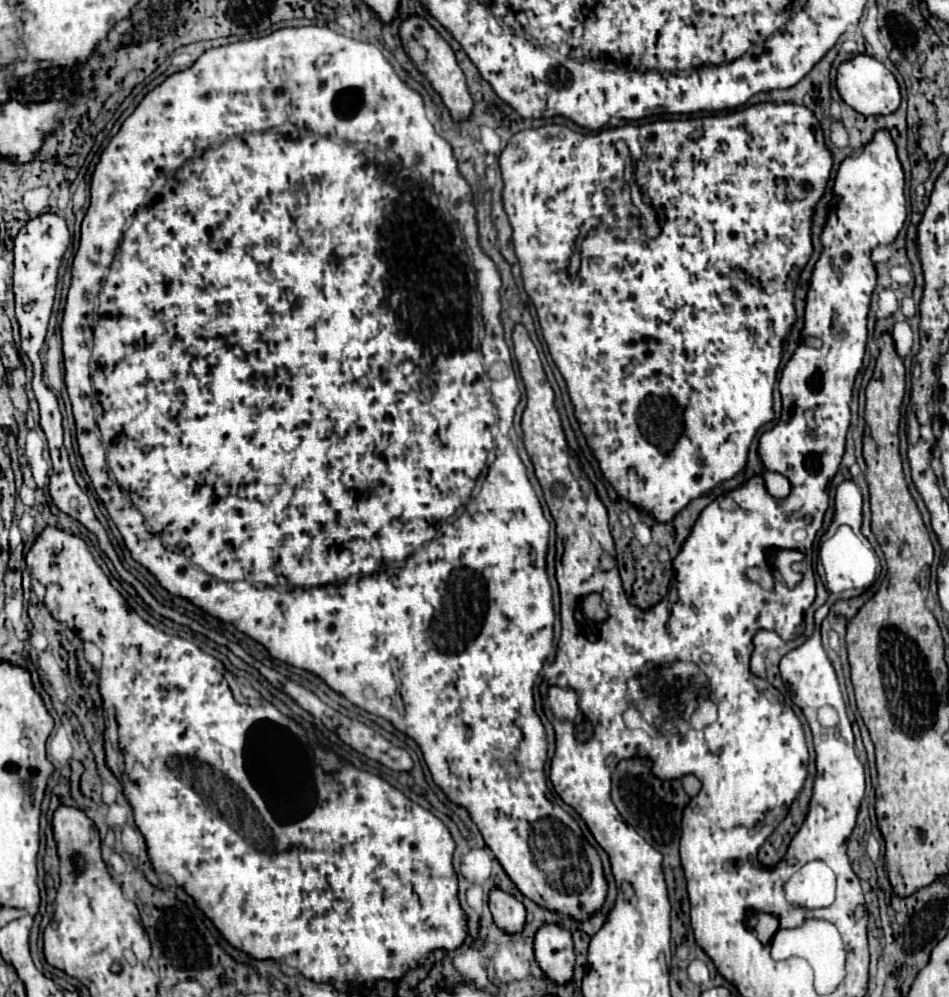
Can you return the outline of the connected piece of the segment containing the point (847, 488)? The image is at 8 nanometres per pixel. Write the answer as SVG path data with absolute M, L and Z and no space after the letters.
M842 481L836 489L832 525L840 525L842 521L850 521L850 525L862 525L862 495L854 481Z

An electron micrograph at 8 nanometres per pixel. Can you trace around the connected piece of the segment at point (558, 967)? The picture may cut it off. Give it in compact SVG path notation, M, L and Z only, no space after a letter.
M544 923L534 935L534 955L552 981L570 981L574 971L574 943L566 927Z

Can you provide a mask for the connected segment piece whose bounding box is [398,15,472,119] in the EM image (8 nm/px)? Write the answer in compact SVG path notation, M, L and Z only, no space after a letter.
M418 15L406 17L398 27L398 35L402 39L404 51L414 61L418 71L422 71L424 77L432 83L432 87L442 95L442 101L450 109L452 117L454 119L468 119L468 115L472 111L472 97L468 93L464 73L456 61L452 47L442 39L442 35L424 17L418 17Z

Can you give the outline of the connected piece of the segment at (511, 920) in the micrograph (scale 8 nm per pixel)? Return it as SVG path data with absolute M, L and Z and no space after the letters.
M492 887L488 895L488 903L490 903L494 923L506 933L516 933L524 927L526 909L514 895L502 891L500 887Z

